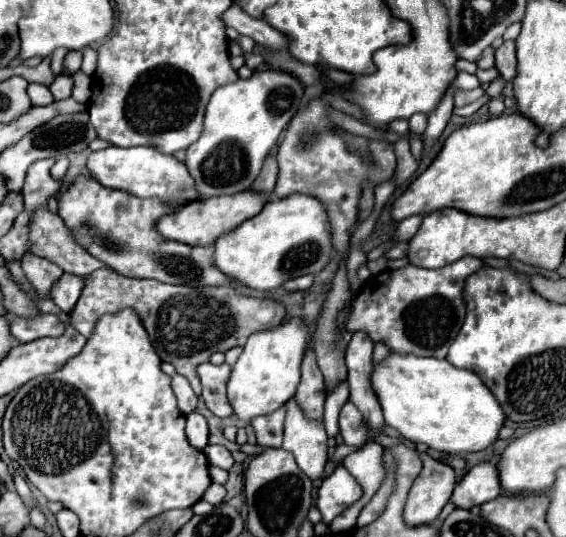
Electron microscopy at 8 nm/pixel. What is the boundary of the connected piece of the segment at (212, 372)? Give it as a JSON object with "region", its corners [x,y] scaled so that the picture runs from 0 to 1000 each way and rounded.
{"region":[[[359,676],[348,683],[355,717],[359,717],[359,743],[362,754],[373,769],[380,769],[383,777],[408,777],[412,773],[412,758],[401,747],[398,736],[398,721],[408,698],[408,683],[401,676],[394,680],[373,680],[373,676]]]}

